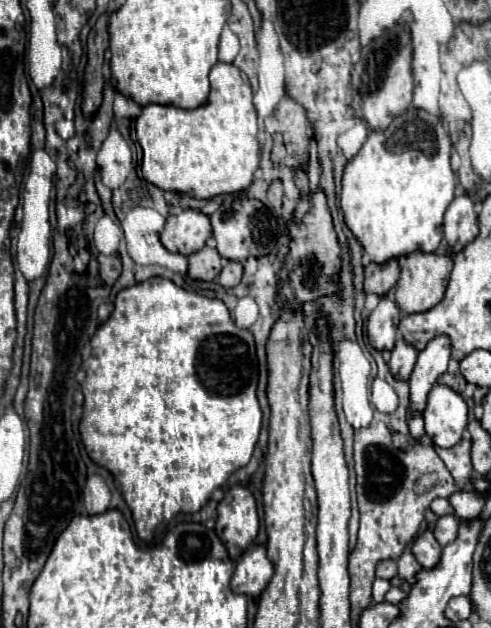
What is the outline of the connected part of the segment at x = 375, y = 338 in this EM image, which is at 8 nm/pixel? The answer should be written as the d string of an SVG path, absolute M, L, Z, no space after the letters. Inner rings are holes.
M390 296L380 298L380 304L368 316L368 324L366 324L368 340L370 340L370 344L378 352L384 352L384 350L392 350L394 348L398 322L400 322L400 310L394 304L394 300Z

